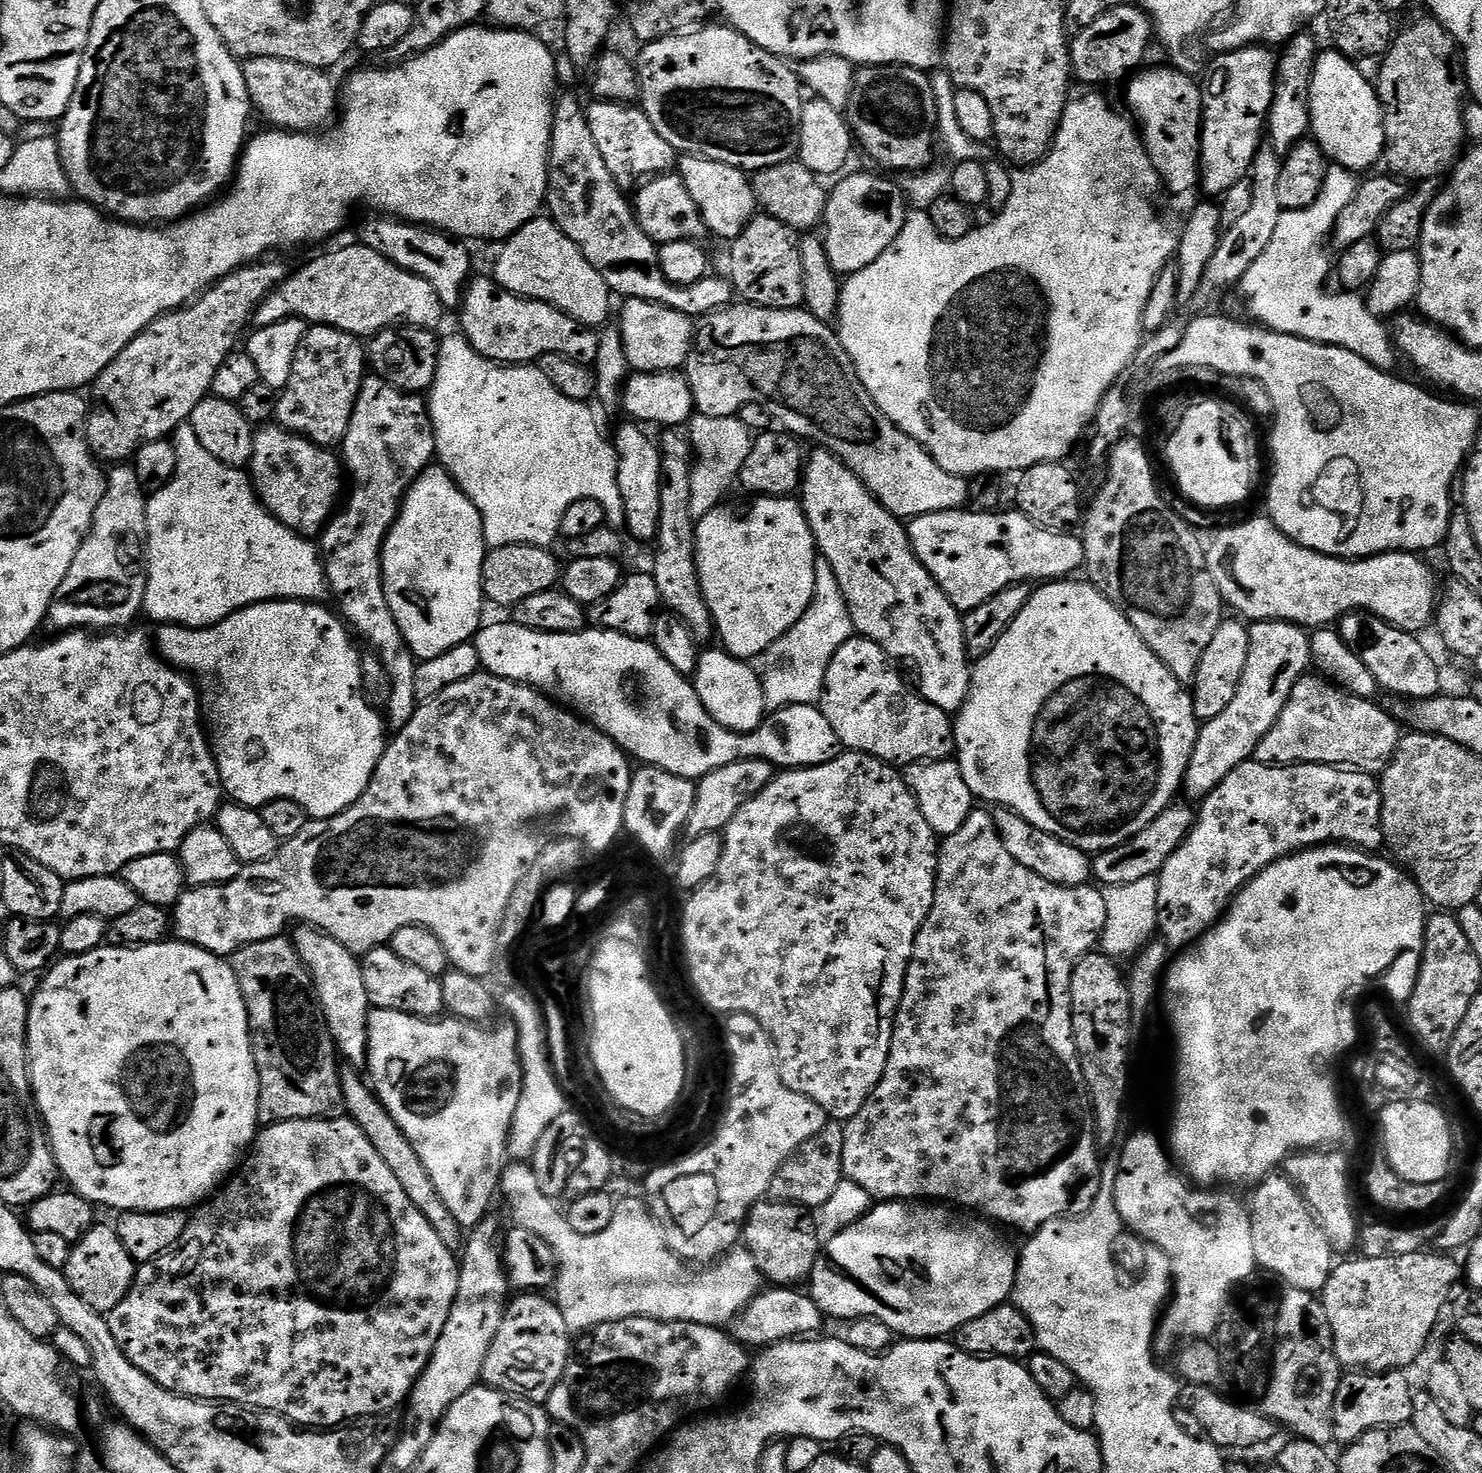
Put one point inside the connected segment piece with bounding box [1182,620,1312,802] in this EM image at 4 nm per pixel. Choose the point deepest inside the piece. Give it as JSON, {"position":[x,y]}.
{"position":[1280,652]}

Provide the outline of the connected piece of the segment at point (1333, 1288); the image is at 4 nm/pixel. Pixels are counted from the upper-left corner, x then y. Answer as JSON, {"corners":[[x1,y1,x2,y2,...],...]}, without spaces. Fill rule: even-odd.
{"corners":[[1424,1252,1383,1256,1364,1256,1360,1260,1337,1263,1332,1269,1322,1293,1326,1315,1333,1330,1333,1344,1341,1365,1348,1370,1366,1372,1395,1372,1408,1370,1419,1358,1448,1304,1452,1287,1462,1280,1462,1268,1452,1261,1448,1254,1428,1256]]}

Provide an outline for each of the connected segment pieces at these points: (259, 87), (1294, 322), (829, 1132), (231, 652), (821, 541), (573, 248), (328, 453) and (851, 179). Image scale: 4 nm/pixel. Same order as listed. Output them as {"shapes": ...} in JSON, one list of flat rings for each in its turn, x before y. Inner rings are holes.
{"shapes":[[[254,58,243,61,246,90,253,109,269,120,269,125,280,130,315,133,323,124,331,125,338,112,338,84,332,81,333,73,323,68,306,66,302,62,286,62,286,58]],[[1339,166,1329,167,1326,182,1314,203,1302,210,1281,211,1270,246,1266,246,1262,258,1246,270,1238,288,1248,299,1251,319,1263,327,1315,344,1345,348,1358,354,1358,358,1366,358,1366,362,1375,368,1392,370,1395,369,1398,349,1385,321,1370,312,1363,295,1347,290,1331,292,1327,288,1328,275,1333,275,1334,264,1328,261,1326,245,1338,214,1350,206,1357,187,1357,173]],[[829,1122,814,1138,810,1138,778,1170,774,1182,770,1182,768,1191,771,1199,781,1204,796,1204,799,1208,815,1210,821,1208,838,1190,838,1182,845,1179,842,1166,842,1142,844,1141,844,1124]],[[263,600,261,604,246,606,208,628,183,628,180,624,162,624,155,629,157,632,156,636,154,632,154,648,161,661,194,677,194,683,200,693,206,735,212,745,212,756,216,760,220,781,224,783,224,791,229,801,259,810,271,800,290,798,298,802,298,806,306,809,311,819,329,820,342,814,354,802,358,802,358,798,372,781,374,770,386,747,386,720,381,713,379,716,372,709,371,702,364,697,366,681,362,655,360,656,359,650,356,649,357,641,349,625,333,609,332,613,330,609,323,608,324,606,323,603,307,600]],[[819,446,813,447,807,457,798,499,816,539,817,553,830,562,830,570,834,570,834,578,842,586,842,598,846,598,853,629,863,639,878,645,909,677,920,680,918,692,926,702,949,714,959,712,968,697,973,670,964,641,964,618,914,554,907,527,900,517,891,516,868,493,854,470,847,468,833,452]],[[537,218,522,226,503,241,501,248,494,279,503,291,560,308,588,328,599,329,609,323,608,283,601,278,600,269,586,259,580,247,570,242,551,218]],[[275,422,257,427,255,433,250,479,260,503,299,536,319,537,336,515,346,492,346,469,341,457,337,453,335,456,332,448,321,448,313,440,287,432]],[[856,172,853,176,845,175,845,180,837,179,835,181,836,189,828,192,828,205,824,211,824,223,822,225,822,239,824,249,830,258,832,268,841,277,847,278,853,272,862,270,870,266,881,256,888,247,898,238,902,226,906,222,910,211,910,205,904,195,903,187,896,184,887,175,875,176,872,172]]]}

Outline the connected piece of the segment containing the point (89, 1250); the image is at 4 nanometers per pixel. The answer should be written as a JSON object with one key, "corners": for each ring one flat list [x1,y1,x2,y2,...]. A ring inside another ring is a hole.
{"corners":[[96,1222,81,1240,73,1243,70,1262,66,1262,63,1274,86,1306,107,1314,132,1289,137,1267,136,1261,126,1254,126,1246,122,1246,122,1238,118,1238,115,1227,111,1223]]}

